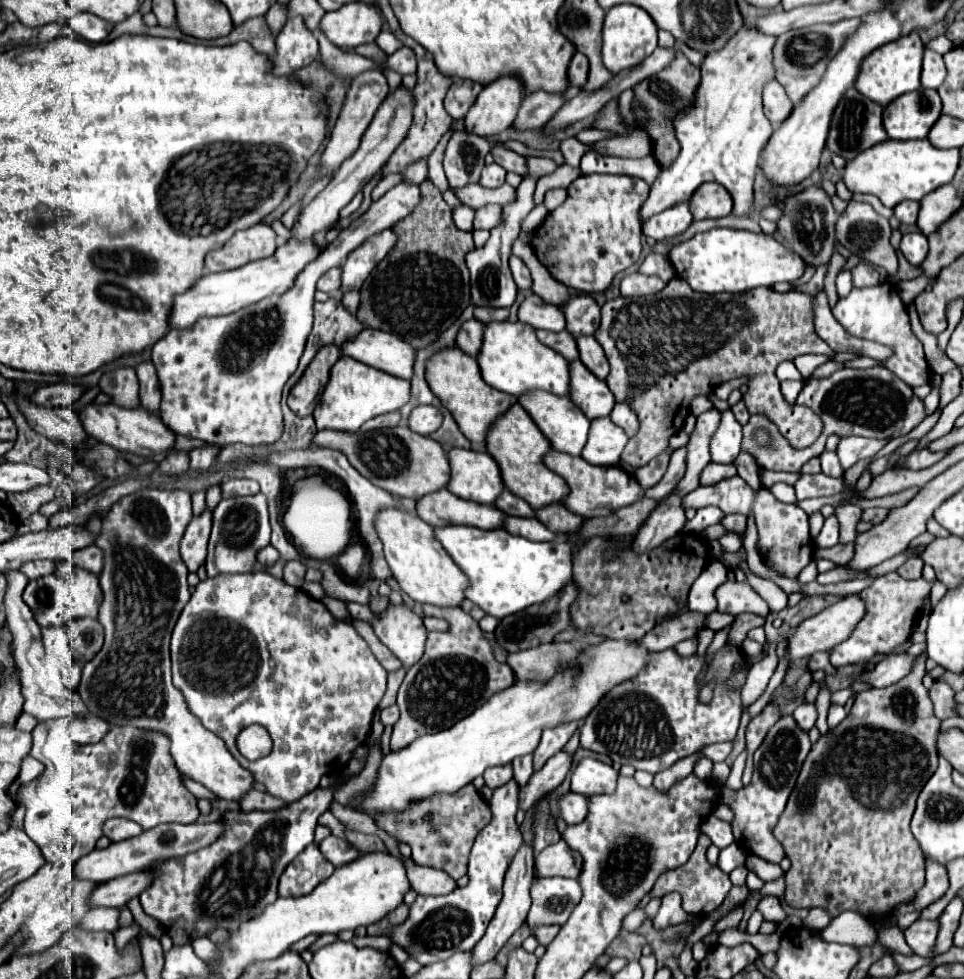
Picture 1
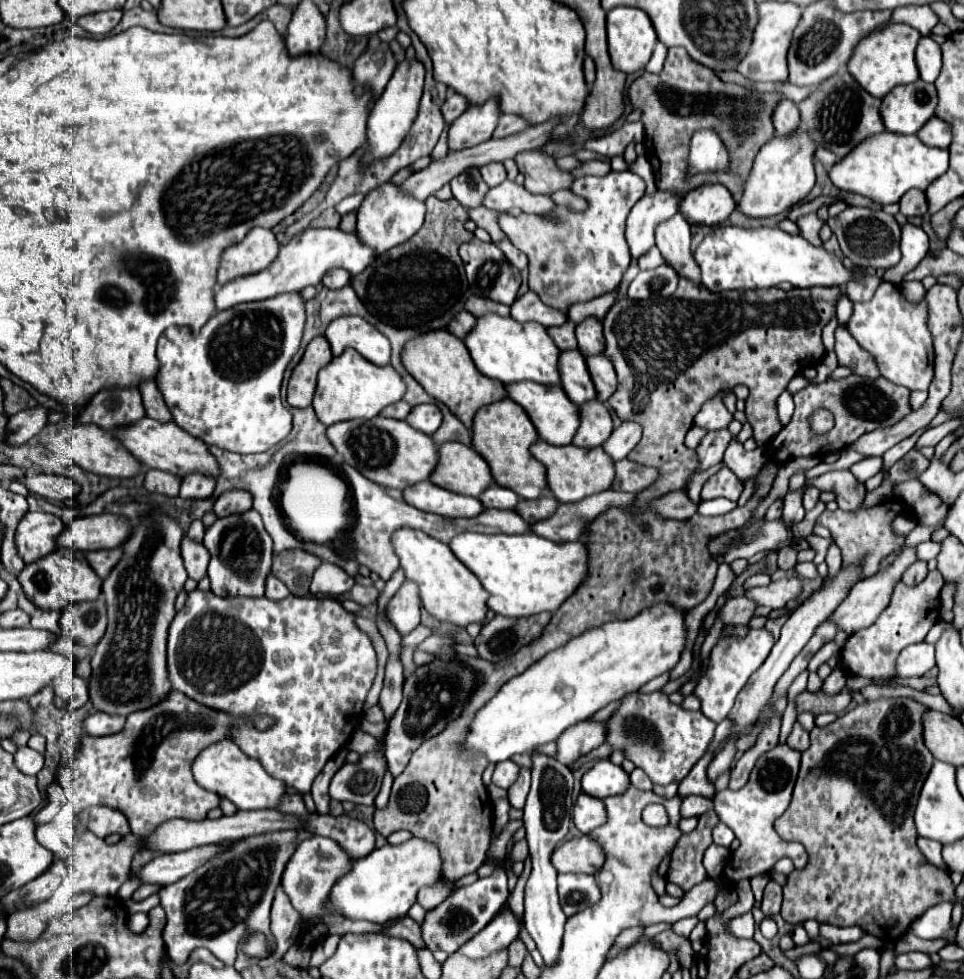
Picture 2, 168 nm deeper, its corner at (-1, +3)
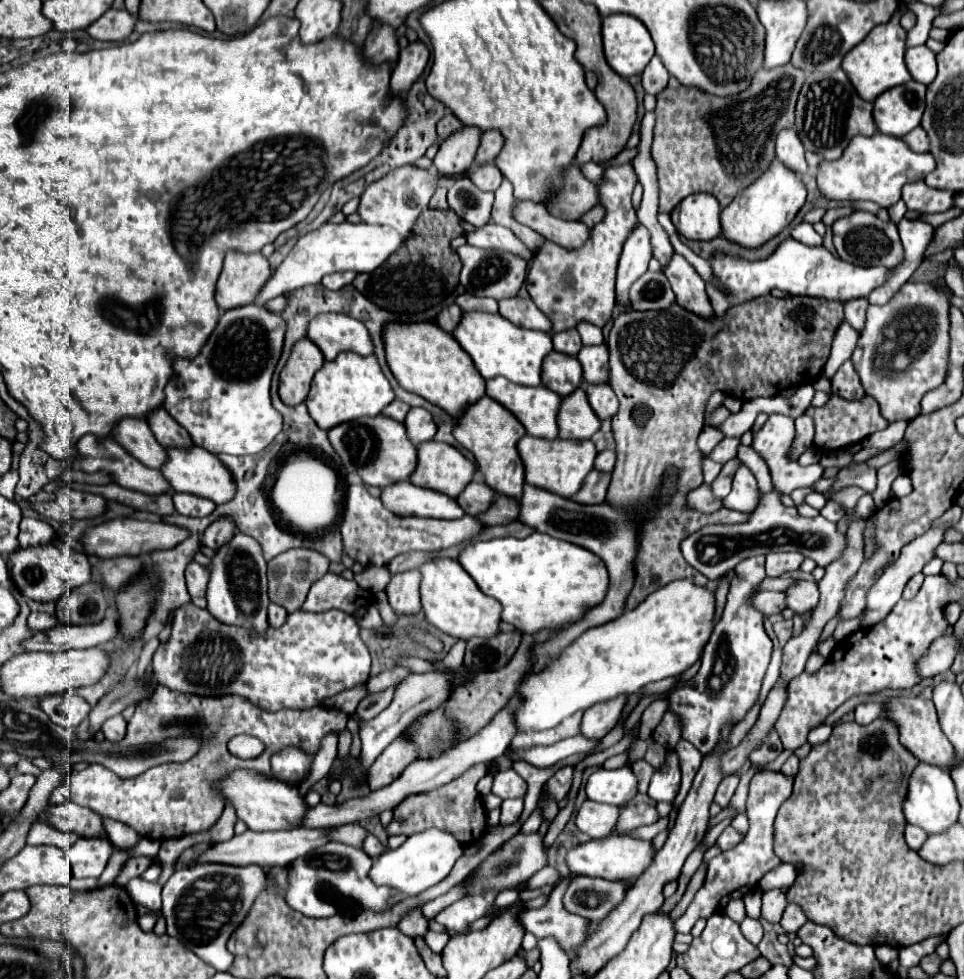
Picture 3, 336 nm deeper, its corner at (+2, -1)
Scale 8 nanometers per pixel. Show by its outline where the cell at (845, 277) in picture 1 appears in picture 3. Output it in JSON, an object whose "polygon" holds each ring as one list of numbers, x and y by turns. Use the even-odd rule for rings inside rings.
{"polygon":[[842,321,834,333,832,353,824,365,824,377,830,379,836,373,838,365,842,365,846,359,850,359,854,347,856,347,856,341,858,341,858,331,848,321]]}

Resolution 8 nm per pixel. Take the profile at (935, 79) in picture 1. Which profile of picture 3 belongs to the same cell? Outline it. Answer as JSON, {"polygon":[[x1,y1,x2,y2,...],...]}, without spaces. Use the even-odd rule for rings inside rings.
{"polygon":[[926,45,910,47,906,51,906,67,914,81,930,85,936,77,936,53,930,51]]}

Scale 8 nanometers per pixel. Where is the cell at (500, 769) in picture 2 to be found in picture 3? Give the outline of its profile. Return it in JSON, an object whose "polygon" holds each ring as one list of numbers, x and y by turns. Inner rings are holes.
{"polygon":[[506,769,506,771,498,771,494,775,494,785,492,785,492,793,498,795,500,799,514,799,514,797,522,797,526,793,526,781,514,771,514,769]]}

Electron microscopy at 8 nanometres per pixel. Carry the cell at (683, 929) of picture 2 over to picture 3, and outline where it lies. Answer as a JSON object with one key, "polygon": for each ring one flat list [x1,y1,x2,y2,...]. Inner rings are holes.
{"polygon":[[768,769,758,771,752,777,750,793,748,793,748,801,746,801,746,815,748,815,748,821,750,821,750,829,748,829,746,837,734,849,722,851,716,859,710,861,704,885,696,893,696,897,690,903,690,907,686,909,686,913,674,923,676,933,690,933,690,929,694,927,694,923,700,917,708,919,712,913,722,911,724,905,732,897,738,899,744,891,754,889,758,885,758,881,770,869,774,869,780,863,780,859,772,851,772,833,774,833,772,825,774,825,774,817,776,817,780,805,792,795,792,781,794,781,794,777,784,777,784,773,768,771]]}

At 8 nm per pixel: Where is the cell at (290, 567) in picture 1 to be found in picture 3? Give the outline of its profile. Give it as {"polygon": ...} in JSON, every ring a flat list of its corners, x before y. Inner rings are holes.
{"polygon":[[290,549,290,551,280,553,278,557,274,557,268,563,268,595,270,595,270,601,282,605,288,613,300,609,306,595,308,595,310,585,326,575,328,565,330,565,330,561,322,553,312,551,312,549]]}

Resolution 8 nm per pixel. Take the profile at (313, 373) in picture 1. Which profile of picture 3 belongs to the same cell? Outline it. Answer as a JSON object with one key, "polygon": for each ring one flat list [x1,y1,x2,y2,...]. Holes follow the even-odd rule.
{"polygon":[[306,337,298,341,286,367,280,373,280,399,284,405,300,405,306,401,314,373,324,365,322,351]]}

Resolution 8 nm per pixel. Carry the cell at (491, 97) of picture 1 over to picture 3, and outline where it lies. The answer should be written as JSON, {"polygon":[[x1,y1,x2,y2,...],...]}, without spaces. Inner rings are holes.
{"polygon":[[464,125,460,131,452,133,452,137,442,141,438,155,434,159,434,167,442,175,458,175,468,171,476,157,480,137,482,137,482,129]]}

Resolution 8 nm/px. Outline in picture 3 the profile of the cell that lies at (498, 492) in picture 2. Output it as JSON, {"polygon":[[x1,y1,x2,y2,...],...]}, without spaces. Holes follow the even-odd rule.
{"polygon":[[472,481,456,501,468,515,480,515,492,507,494,497,496,493,484,481]]}

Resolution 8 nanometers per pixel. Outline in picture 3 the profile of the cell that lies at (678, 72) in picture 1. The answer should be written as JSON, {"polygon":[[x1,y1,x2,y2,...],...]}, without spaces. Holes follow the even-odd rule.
{"polygon":[[782,65,772,71,760,69,748,89,732,95,732,97,716,97,696,87,682,85,676,77,670,77,664,91,656,95,656,127,654,127,654,143,652,143,652,159,658,167,658,203,660,211,670,213,684,197,692,193,712,193,722,207,726,207,736,193,748,187,774,157,774,141,780,129,794,125,794,107,804,83,804,73,796,67]]}

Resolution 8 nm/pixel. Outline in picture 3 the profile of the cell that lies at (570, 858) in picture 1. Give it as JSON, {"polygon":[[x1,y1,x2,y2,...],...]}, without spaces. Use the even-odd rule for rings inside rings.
{"polygon":[[610,835,604,839,592,839,592,841,572,847,566,853,566,865,570,873,602,877,602,879,612,879,612,881,638,877,650,863,652,863,652,843,626,837,626,835]]}

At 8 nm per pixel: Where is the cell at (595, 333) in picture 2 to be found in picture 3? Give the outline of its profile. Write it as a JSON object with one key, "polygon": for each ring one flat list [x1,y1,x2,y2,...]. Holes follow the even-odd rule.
{"polygon":[[586,345,580,349,578,357,584,369,584,381,602,383,608,381,608,349,606,345]]}

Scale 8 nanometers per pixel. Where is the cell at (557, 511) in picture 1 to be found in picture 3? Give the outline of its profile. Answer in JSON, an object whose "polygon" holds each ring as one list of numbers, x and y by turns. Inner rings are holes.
{"polygon":[[496,495,492,507,486,513,478,515,478,519,488,525,508,525,516,521,518,515,520,515,520,503,516,499,506,495]]}

